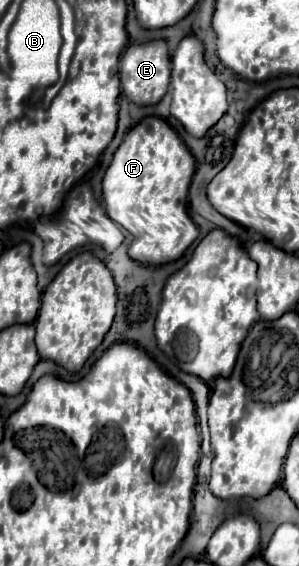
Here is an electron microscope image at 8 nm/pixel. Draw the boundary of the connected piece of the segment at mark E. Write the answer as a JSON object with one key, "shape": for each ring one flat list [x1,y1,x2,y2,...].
{"shape":[[164,40,146,42,146,44,130,44,120,60,120,86,122,94,138,104,138,106,154,106,162,100,170,84,170,60,168,46]]}

